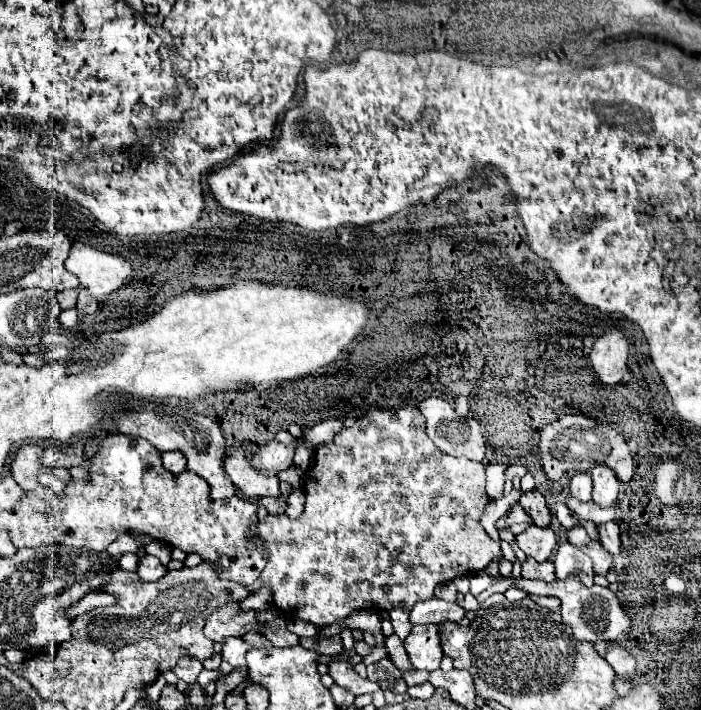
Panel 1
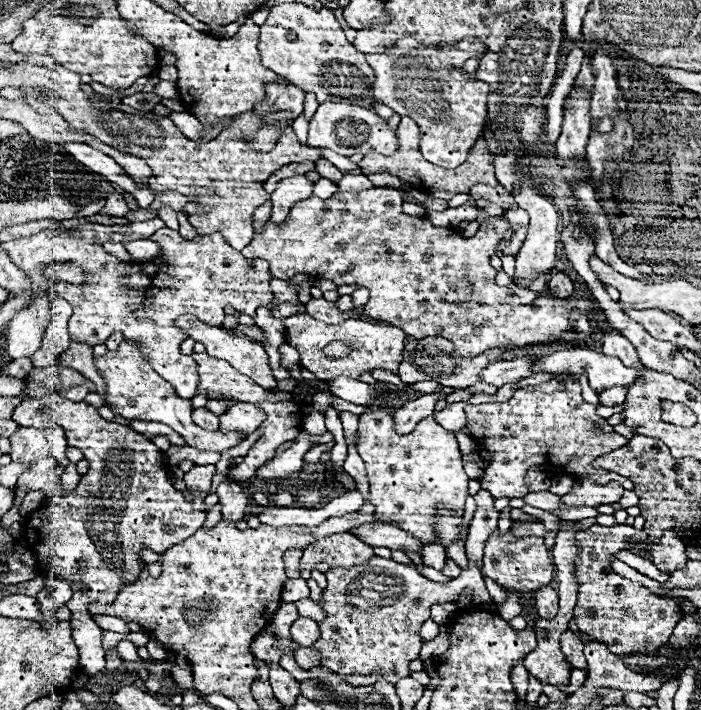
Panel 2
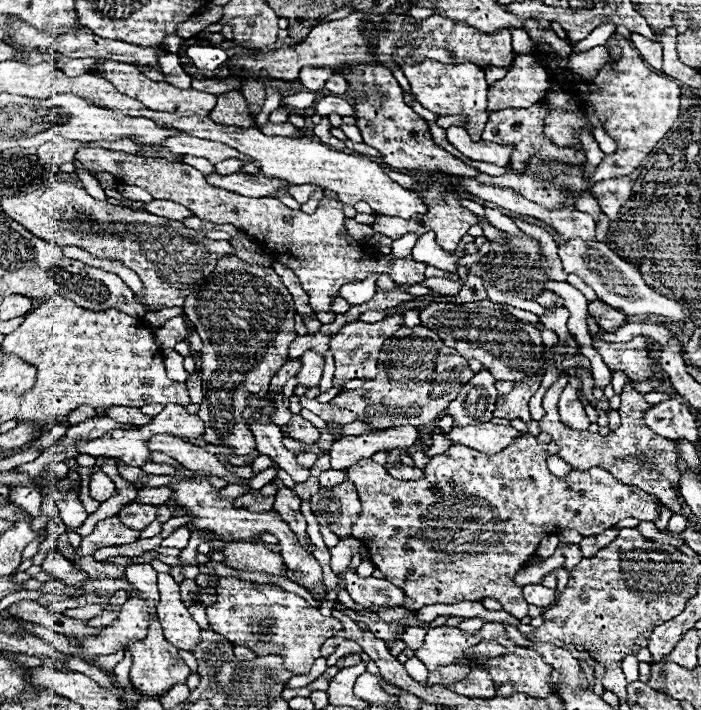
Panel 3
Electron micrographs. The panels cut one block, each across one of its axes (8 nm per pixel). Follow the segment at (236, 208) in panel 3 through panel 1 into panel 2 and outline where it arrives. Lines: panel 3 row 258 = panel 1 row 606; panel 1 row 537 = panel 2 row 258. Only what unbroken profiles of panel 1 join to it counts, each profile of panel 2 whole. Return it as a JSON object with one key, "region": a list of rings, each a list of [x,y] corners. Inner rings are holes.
{"region":[[[370,188],[362,192],[338,190],[332,198],[320,200],[316,196],[298,202],[290,216],[282,224],[266,222],[262,234],[255,234],[241,253],[246,258],[260,258],[270,264],[274,278],[292,278],[294,274],[314,274],[334,284],[362,286],[370,290],[370,300],[364,306],[364,314],[388,322],[404,330],[412,338],[442,336],[454,342],[456,354],[472,356],[492,348],[526,348],[526,346],[550,346],[560,344],[562,334],[574,330],[570,320],[572,310],[586,318],[594,318],[596,304],[586,298],[552,298],[538,296],[532,304],[520,304],[518,296],[494,282],[496,270],[490,266],[490,256],[496,254],[498,240],[504,236],[508,224],[492,218],[480,224],[480,230],[472,238],[460,236],[452,228],[432,226],[428,218],[416,218],[402,212],[402,198],[396,190]]]}

